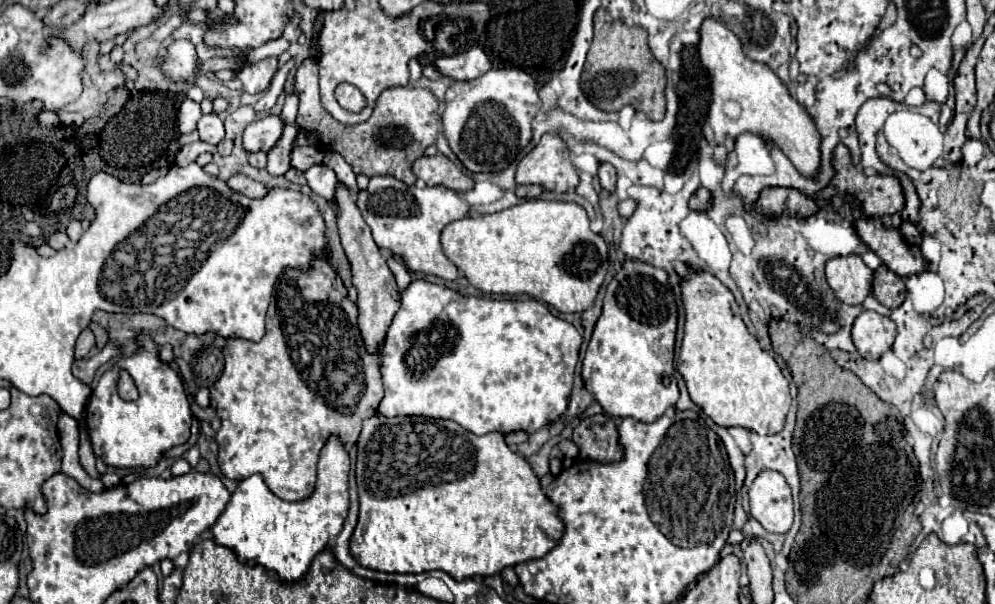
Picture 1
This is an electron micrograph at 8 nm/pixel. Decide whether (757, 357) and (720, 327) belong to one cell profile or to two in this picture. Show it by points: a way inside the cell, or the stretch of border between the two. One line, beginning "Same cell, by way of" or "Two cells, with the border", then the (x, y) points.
Same cell, by way of (737, 342)

